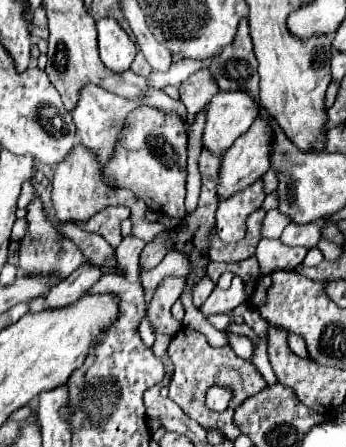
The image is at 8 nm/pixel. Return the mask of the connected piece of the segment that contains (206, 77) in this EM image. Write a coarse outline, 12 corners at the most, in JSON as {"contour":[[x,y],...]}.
{"contour":[[209,67],[179,85],[189,123],[219,85]]}

